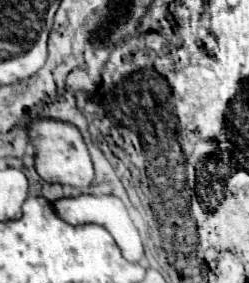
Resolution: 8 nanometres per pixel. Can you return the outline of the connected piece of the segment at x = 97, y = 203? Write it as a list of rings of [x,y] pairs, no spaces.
[[[83,194],[79,198],[61,198],[55,202],[55,210],[57,214],[73,224],[73,226],[81,226],[81,224],[99,224],[103,226],[117,242],[117,246],[121,248],[123,256],[129,260],[129,262],[141,262],[143,260],[143,244],[139,240],[139,232],[135,228],[135,224],[131,222],[123,202],[115,196],[93,196],[93,194]]]

